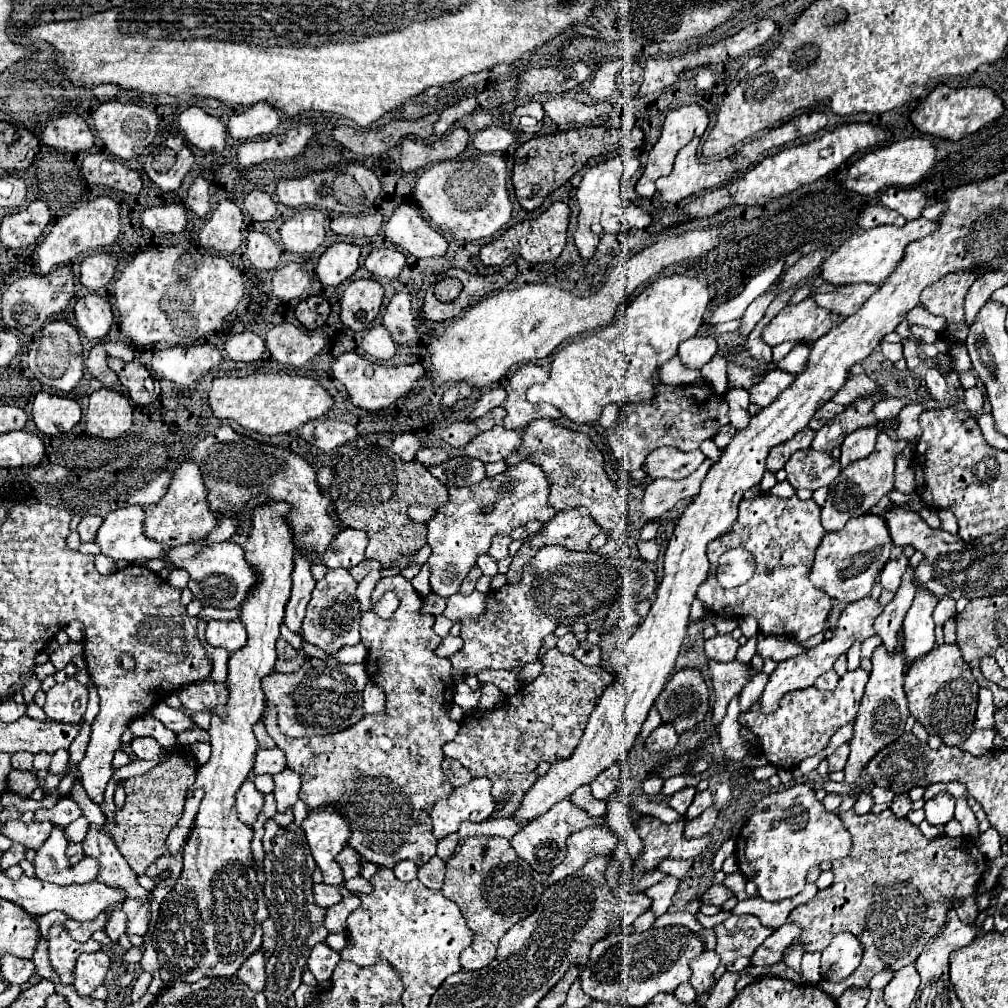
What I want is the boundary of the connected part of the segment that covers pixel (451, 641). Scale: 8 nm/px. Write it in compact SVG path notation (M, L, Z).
M447 636L447 638L443 638L443 642L437 646L435 654L437 654L439 658L449 658L451 654L459 652L461 648L463 648L463 640L461 640L461 638L455 638L455 636Z

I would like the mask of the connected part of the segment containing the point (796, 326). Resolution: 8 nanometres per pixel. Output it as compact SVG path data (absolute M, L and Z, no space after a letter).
M805 298L795 306L785 306L763 330L767 344L781 344L787 340L799 340L813 344L831 328L831 316L827 308L821 308L813 298Z

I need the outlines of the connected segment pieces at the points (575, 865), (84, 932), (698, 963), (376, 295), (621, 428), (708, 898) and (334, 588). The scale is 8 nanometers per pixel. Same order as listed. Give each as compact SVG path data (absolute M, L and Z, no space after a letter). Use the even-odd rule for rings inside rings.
M601 826L579 830L577 834L571 834L567 840L567 856L561 864L553 868L549 874L549 884L555 884L575 872L579 872L585 862L589 862L593 856L609 856L617 848L617 836L613 832L607 832Z
M101 912L95 920L89 920L89 922L79 922L79 920L69 918L69 920L65 922L65 928L69 930L69 934L71 934L75 940L87 942L87 940L93 936L93 932L105 928L105 922L107 922L107 914Z
M705 950L701 956L697 956L695 960L691 960L691 970L693 976L689 978L689 982L693 984L693 988L697 990L697 994L701 992L711 992L715 988L715 978L713 972L719 966L719 958L713 950Z
M355 280L347 286L341 298L339 320L349 330L365 330L377 316L383 300L383 286L375 280Z
M701 380L697 384L681 384L681 386L655 386L655 398L647 404L621 404L617 420L611 428L607 428L607 438L613 448L619 466L627 472L639 470L645 458L661 448L673 446L683 452L697 450L703 440L713 440L721 426L729 424L729 406L725 404L725 396L717 394L715 388Z
M713 884L703 896L701 896L701 902L703 904L713 904L713 906L721 906L725 900L729 900L733 896L733 892L729 892L723 884Z
M329 570L329 574L317 582L313 590L313 598L307 606L307 614L303 620L303 634L309 644L319 646L327 654L337 654L341 646L359 644L359 602L355 596L357 580L347 570Z

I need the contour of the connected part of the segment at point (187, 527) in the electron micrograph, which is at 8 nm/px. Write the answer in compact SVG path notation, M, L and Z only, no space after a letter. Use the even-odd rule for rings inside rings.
M185 458L183 462L177 464L165 496L157 504L145 508L143 532L145 536L151 536L155 542L163 544L165 548L175 548L181 544L201 542L217 524L219 524L219 516L209 508L207 488L201 470L197 468L195 460Z

